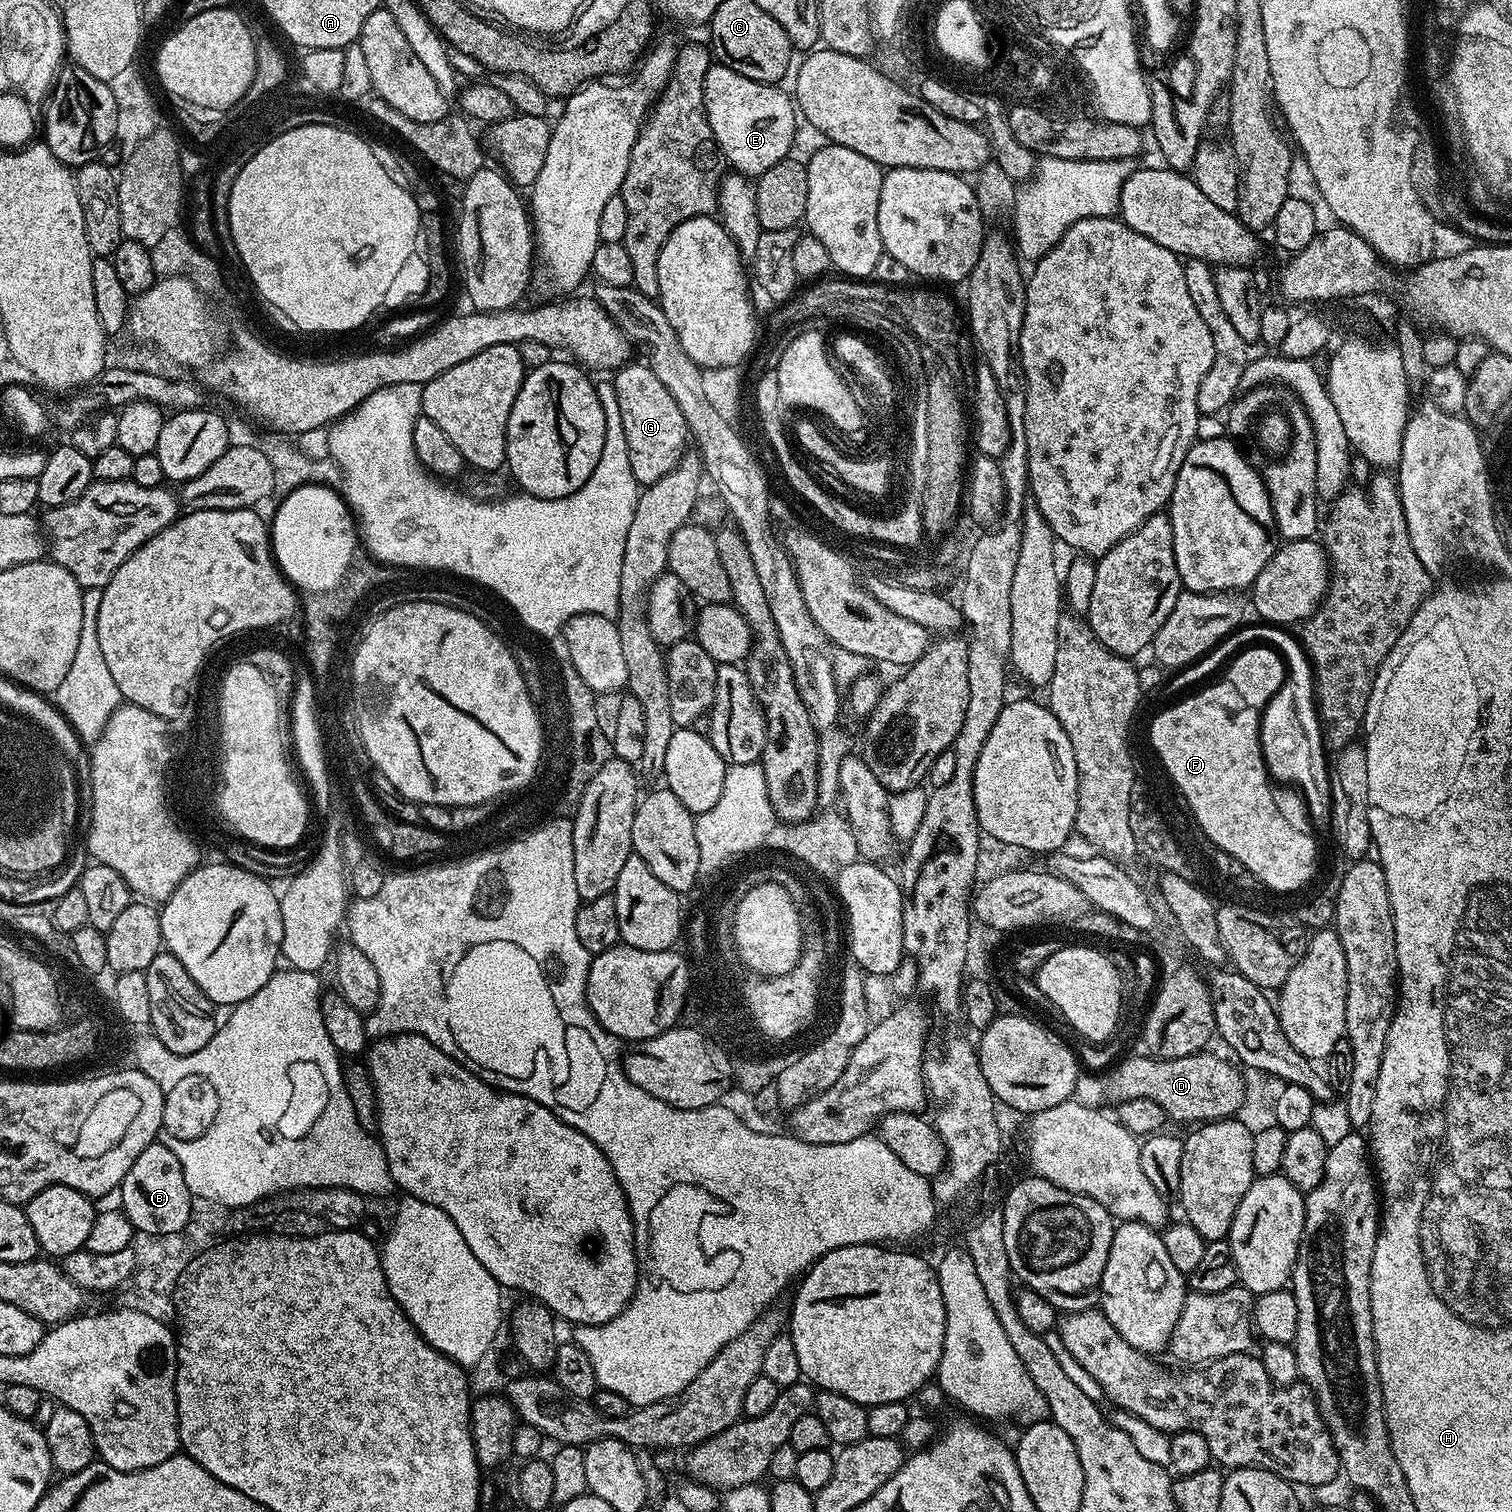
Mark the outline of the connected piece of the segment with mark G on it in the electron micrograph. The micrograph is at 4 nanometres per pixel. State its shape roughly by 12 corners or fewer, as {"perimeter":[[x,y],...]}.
{"perimeter":[[647,363],[615,373],[637,485],[686,451],[688,423]]}

